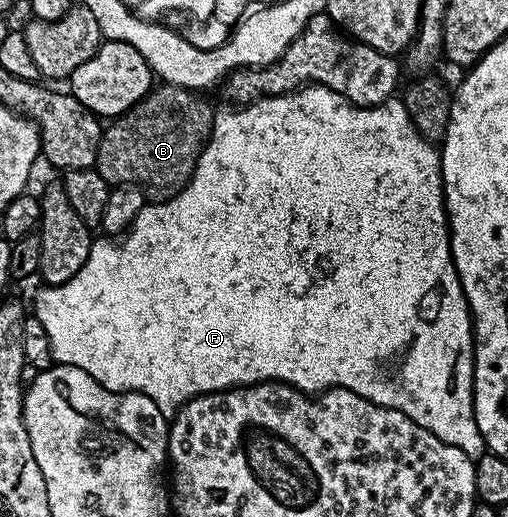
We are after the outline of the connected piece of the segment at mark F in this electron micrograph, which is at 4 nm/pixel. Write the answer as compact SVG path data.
M310 85L302 87L300 91L291 91L288 95L267 95L260 99L254 99L252 103L228 106L222 111L220 108L214 114L211 137L195 165L195 173L180 193L169 199L146 202L139 217L135 217L133 226L124 232L120 238L94 238L91 253L87 257L83 269L79 269L79 273L75 273L75 277L71 277L71 281L58 287L42 286L43 289L38 293L33 307L37 310L34 311L36 319L43 321L43 329L47 329L47 337L51 337L51 353L54 364L83 369L109 391L137 391L141 395L151 397L151 401L155 401L155 405L159 405L159 413L163 413L163 417L168 420L172 420L177 410L195 397L210 395L216 391L229 391L233 387L252 387L254 383L268 383L270 381L288 383L296 391L306 393L320 393L335 387L342 387L351 393L359 393L359 397L363 397L375 405L401 411L407 417L411 417L411 421L415 421L420 427L427 429L435 437L439 437L439 441L443 441L447 445L455 445L455 449L463 449L463 453L467 453L469 459L475 461L480 455L486 454L487 448L479 433L479 425L475 421L475 413L473 412L473 317L469 314L469 306L465 300L453 258L449 256L449 221L445 217L445 194L443 193L443 177L441 176L440 150L434 144L427 142L417 132L404 102L397 97L380 103L377 107L359 107L347 97L343 97L331 89Z

